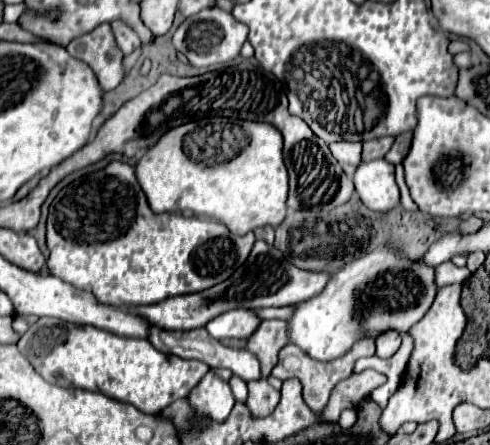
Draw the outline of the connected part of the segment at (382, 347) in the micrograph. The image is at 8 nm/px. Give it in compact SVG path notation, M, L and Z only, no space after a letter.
M387 332L387 334L381 334L375 342L377 342L375 354L379 358L391 358L401 346L401 336L399 336L399 332Z

